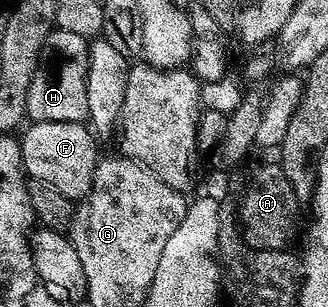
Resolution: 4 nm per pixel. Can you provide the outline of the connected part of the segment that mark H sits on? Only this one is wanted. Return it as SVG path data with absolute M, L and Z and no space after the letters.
M58 28L49 32L27 93L27 118L31 122L83 122L86 119L89 108L89 100L85 100L88 45L88 39L77 36L77 32Z

